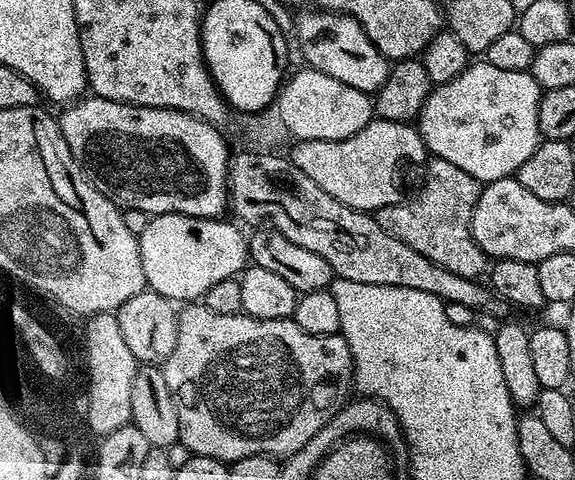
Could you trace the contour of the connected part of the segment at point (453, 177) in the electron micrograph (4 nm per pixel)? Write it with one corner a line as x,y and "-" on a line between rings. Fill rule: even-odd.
432,157
424,166
416,202
382,207
375,210
374,216
378,227
402,239
406,247
414,247
418,255
426,255
426,259
438,263
438,267
446,267
446,271
454,271
454,275
480,279
490,269
490,258
472,237
472,216
481,188
481,182
476,181
474,175
466,175
462,167
454,167
454,163
446,163
441,157

